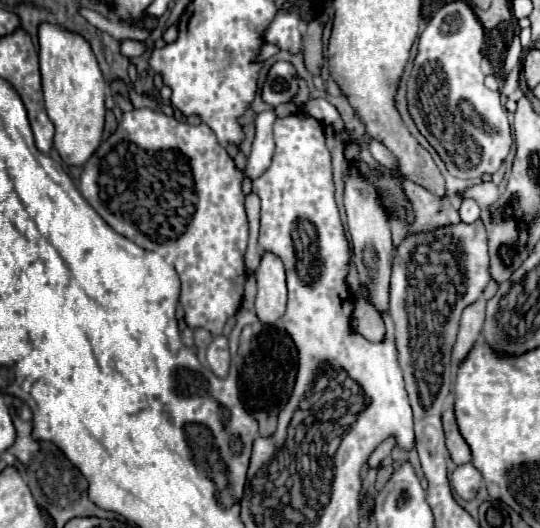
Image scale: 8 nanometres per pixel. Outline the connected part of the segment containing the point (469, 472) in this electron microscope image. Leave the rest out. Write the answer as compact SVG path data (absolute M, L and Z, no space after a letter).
M458 465L450 477L450 483L454 487L454 491L464 499L464 501L472 501L480 489L482 483L482 473L472 465Z

